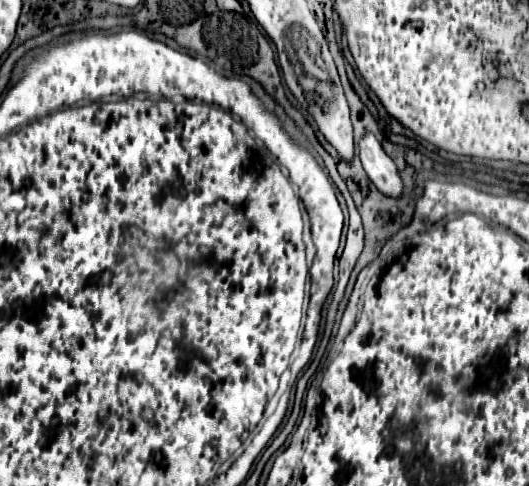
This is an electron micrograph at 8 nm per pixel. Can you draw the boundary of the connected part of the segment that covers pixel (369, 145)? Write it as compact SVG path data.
M365 134L363 140L359 142L359 158L369 180L379 188L379 192L393 198L401 196L403 180L399 176L399 170L373 134Z

